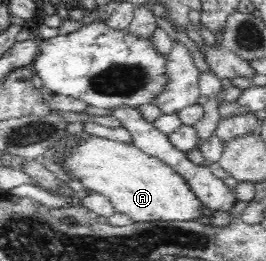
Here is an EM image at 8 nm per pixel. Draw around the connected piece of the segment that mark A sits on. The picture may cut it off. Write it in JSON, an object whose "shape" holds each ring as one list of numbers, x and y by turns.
{"shape":[[90,137,69,150,64,165,82,182,86,191,100,194,133,222,197,221,203,202,192,192,188,181,171,166,142,152,136,145]]}

